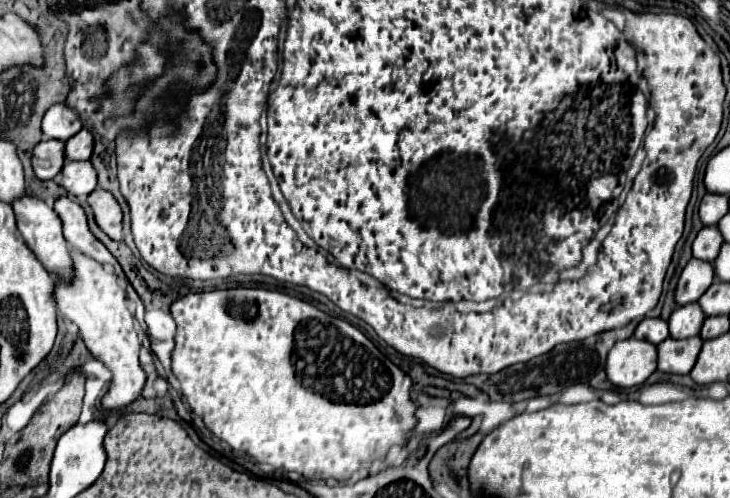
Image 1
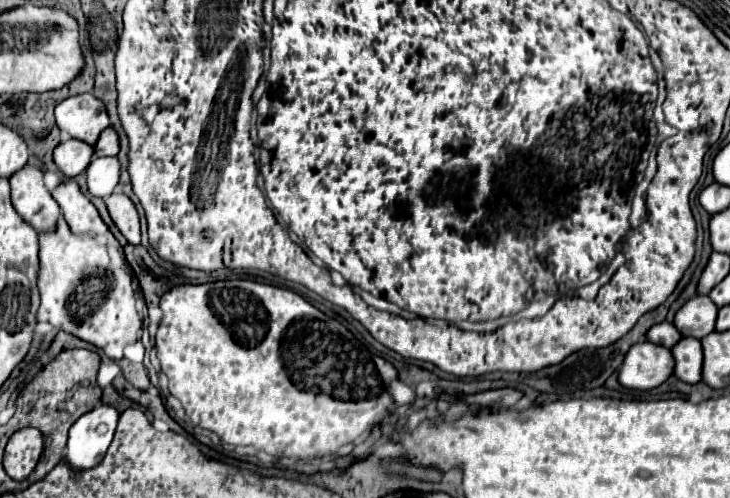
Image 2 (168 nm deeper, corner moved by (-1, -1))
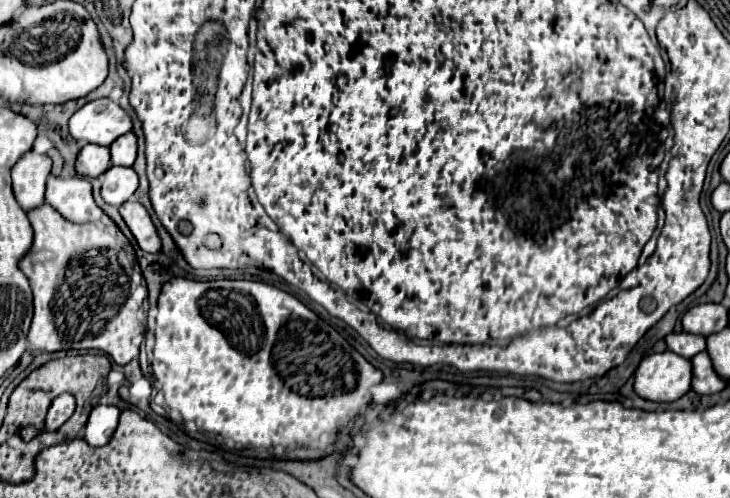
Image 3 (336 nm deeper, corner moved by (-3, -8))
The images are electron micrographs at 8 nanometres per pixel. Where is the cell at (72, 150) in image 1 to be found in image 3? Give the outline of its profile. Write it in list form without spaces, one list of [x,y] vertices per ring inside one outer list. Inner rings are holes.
[[[132,132],[116,138],[110,146],[114,166],[132,166],[136,160],[136,136]]]

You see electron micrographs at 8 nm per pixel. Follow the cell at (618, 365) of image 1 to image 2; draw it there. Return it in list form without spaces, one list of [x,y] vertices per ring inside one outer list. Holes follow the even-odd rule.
[[[644,341],[630,347],[622,363],[618,381],[628,389],[654,389],[674,373],[672,351]]]

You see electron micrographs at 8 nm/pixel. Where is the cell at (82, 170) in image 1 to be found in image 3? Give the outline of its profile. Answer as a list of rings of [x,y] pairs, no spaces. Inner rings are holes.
[[[110,166],[104,174],[102,174],[102,198],[104,202],[112,204],[112,206],[120,206],[124,204],[138,188],[138,176],[132,168],[124,168],[124,166]]]

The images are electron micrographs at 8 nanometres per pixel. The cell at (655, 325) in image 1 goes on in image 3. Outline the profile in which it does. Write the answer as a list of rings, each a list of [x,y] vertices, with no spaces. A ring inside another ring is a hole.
[[[672,332],[672,334],[668,334],[664,340],[666,340],[668,350],[672,350],[672,352],[684,356],[684,358],[692,358],[694,354],[706,350],[706,346],[704,346],[706,340],[700,338],[700,336],[696,336],[696,334],[686,334],[686,332],[674,334],[674,332]]]

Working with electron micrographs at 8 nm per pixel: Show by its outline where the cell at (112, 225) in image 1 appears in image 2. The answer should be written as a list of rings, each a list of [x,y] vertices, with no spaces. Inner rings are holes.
[[[112,193],[106,199],[110,217],[114,219],[116,227],[122,231],[122,235],[132,243],[132,245],[140,245],[142,237],[140,237],[140,217],[136,211],[136,205],[132,203],[130,197],[126,197],[124,193]]]

